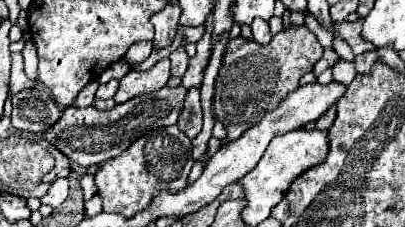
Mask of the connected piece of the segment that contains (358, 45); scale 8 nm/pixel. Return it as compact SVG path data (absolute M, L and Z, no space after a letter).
M357 19L355 23L351 23L351 21L341 21L341 23L333 21L333 33L337 37L341 37L353 49L355 55L375 49L375 47L369 45L369 41L365 41L365 39L359 37L359 33L361 33L361 19Z

